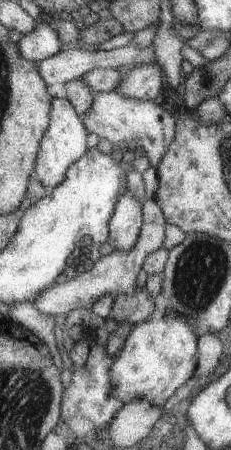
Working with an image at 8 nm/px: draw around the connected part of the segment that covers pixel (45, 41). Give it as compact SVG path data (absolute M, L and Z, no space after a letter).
M38 20L35 27L23 34L16 42L19 55L24 60L37 63L43 58L56 54L64 48L57 37L57 32L47 20Z

